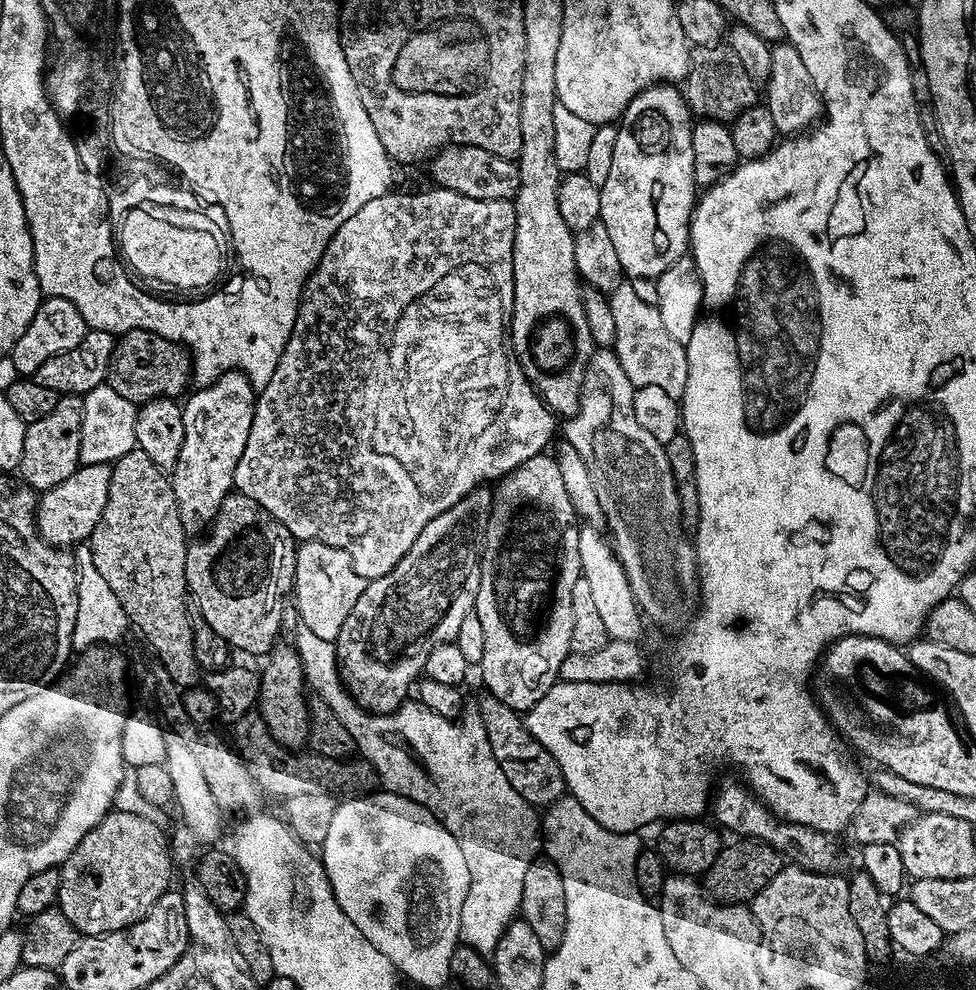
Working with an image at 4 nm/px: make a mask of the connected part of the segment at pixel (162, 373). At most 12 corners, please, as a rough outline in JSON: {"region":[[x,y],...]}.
{"region":[[141,328],[112,351],[110,383],[139,406],[183,397],[192,354]]}

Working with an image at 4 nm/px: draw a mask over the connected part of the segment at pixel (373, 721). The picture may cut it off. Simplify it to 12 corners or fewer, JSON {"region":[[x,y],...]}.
{"region":[[301,622],[307,687],[387,791],[434,813],[470,870],[460,939],[490,954],[542,852],[479,711],[367,712]]}

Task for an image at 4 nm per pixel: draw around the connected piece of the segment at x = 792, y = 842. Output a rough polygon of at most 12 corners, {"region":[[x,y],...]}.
{"region":[[726,781],[710,804],[721,829],[768,844],[789,865],[835,873],[829,833],[789,824],[747,783]]}

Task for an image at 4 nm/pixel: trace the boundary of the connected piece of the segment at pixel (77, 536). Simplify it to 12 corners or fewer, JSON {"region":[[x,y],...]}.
{"region":[[81,464],[36,502],[40,539],[83,545],[106,510],[111,464]]}

